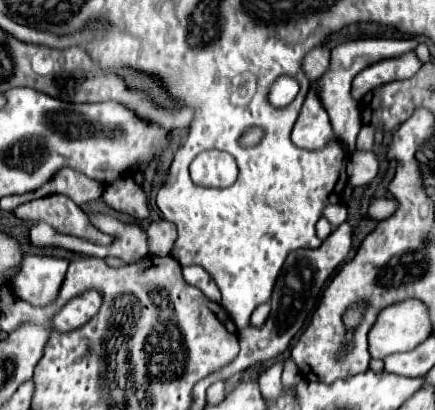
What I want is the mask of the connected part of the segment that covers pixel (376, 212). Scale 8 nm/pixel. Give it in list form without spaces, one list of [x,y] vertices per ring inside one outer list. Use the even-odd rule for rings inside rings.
[[[376,199],[376,201],[370,205],[368,215],[370,215],[372,219],[382,221],[382,219],[392,217],[392,215],[396,213],[396,207],[398,207],[398,203],[396,203],[394,199]]]

